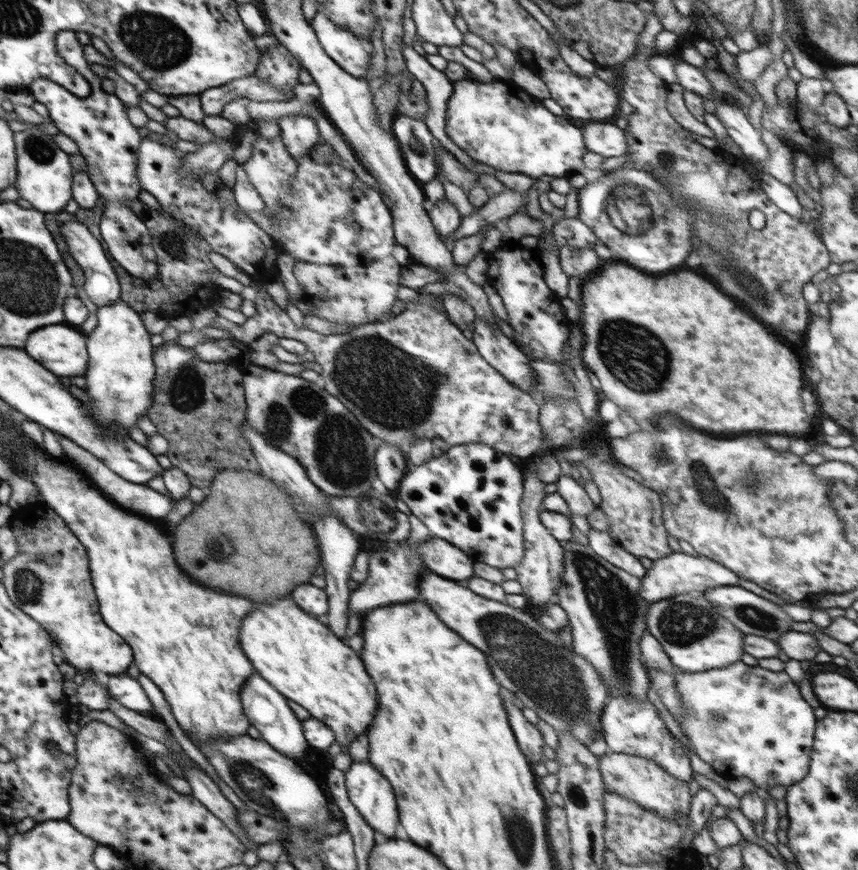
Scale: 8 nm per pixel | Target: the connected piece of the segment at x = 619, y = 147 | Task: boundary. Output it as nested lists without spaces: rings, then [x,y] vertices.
[[[594,121],[584,126],[584,144],[590,152],[596,152],[603,157],[617,157],[624,155],[628,148],[626,135],[620,130],[614,121]]]

